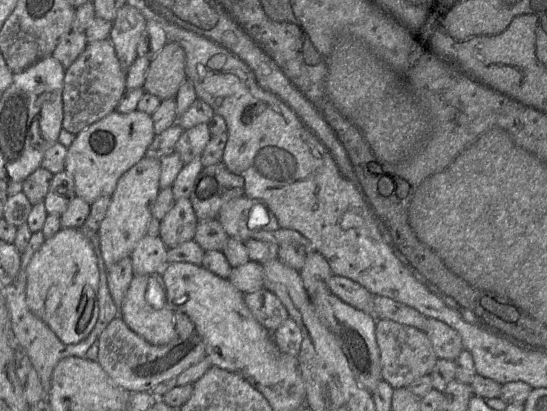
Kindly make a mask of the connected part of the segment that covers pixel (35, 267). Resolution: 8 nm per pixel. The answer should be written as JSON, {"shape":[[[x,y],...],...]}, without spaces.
{"shape":[[[61,228],[53,237],[46,239],[42,246],[34,253],[28,267],[27,267],[27,287],[26,287],[26,302],[31,312],[38,318],[43,320],[57,337],[65,344],[79,343],[85,339],[94,328],[99,316],[99,269],[97,264],[97,257],[94,253],[91,242],[86,234],[81,229],[76,228]]]}

